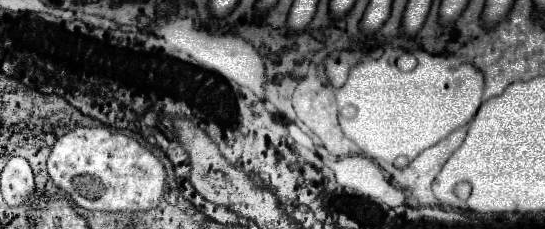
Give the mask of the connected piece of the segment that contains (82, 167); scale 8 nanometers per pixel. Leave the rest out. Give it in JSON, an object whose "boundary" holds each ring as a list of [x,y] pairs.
{"boundary":[[[75,128],[67,132],[65,136],[57,138],[57,142],[51,148],[49,160],[47,160],[47,170],[51,180],[57,184],[59,190],[63,190],[77,206],[85,210],[149,210],[155,208],[163,196],[163,186],[165,186],[165,168],[163,164],[147,150],[143,148],[137,140],[111,132],[109,128]]]}

